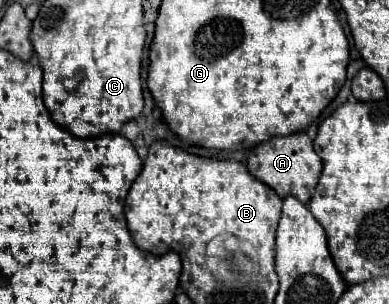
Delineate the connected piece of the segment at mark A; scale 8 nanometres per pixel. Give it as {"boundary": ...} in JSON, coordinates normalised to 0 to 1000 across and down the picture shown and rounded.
{"boundary":[[[761,434],[740,447],[704,447],[689,467],[674,467],[648,487],[638,513],[638,559],[653,572],[668,599],[704,618],[704,632],[720,651],[761,645],[771,664],[792,671],[802,651],[802,632],[817,605],[823,566],[828,566],[828,520],[807,500],[802,461],[787,434]]]}

